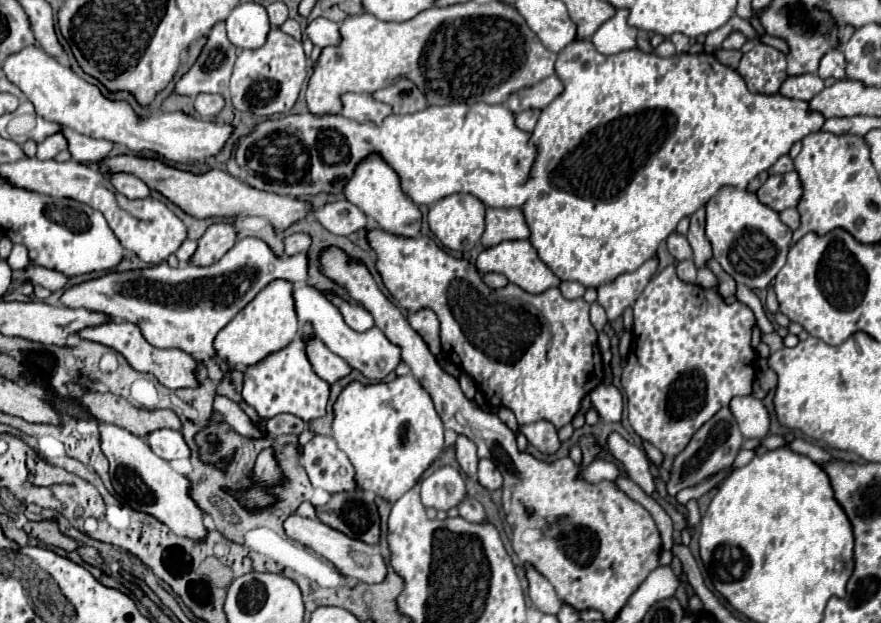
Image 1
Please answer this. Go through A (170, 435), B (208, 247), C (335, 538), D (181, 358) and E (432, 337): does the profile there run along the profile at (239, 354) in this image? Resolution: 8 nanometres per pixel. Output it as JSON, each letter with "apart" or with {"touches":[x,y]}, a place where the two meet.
{"A":"apart","B":"apart","C":"apart","D":"apart","E":"apart"}

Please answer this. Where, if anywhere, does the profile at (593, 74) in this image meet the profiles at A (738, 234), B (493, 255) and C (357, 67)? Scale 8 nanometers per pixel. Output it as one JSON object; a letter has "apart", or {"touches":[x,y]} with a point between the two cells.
{"A":{"touches":[720,188]},"B":{"touches":[543,261]},"C":{"touches":[554,64]}}

